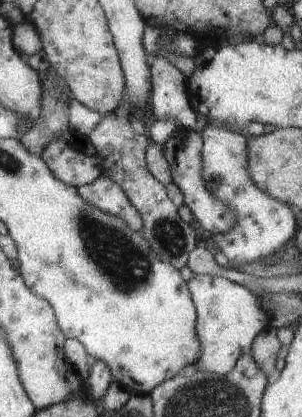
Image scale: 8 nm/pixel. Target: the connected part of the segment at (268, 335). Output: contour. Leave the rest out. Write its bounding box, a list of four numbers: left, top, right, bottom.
[251,327,280,382]

